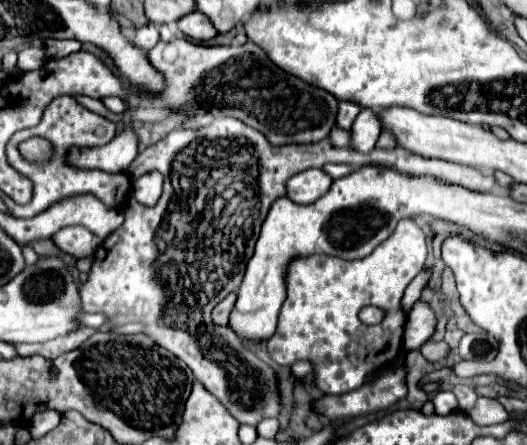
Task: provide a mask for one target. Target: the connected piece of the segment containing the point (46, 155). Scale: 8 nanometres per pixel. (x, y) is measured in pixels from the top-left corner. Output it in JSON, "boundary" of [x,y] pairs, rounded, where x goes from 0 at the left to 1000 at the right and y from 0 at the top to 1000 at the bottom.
{"boundary":[[[80,310],[55,312],[40,321],[36,337],[55,362],[87,362],[99,351],[99,326]]]}

